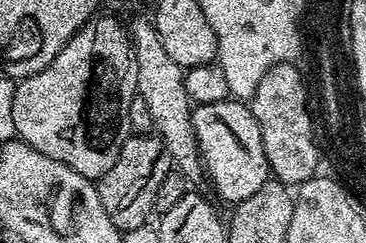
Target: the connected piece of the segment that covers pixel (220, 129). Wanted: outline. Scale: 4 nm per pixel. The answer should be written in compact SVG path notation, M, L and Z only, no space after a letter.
M242 100L195 105L193 112L198 150L202 153L202 165L208 182L210 178L215 192L229 204L248 200L248 196L252 196L252 192L256 192L256 188L271 177L256 116Z

